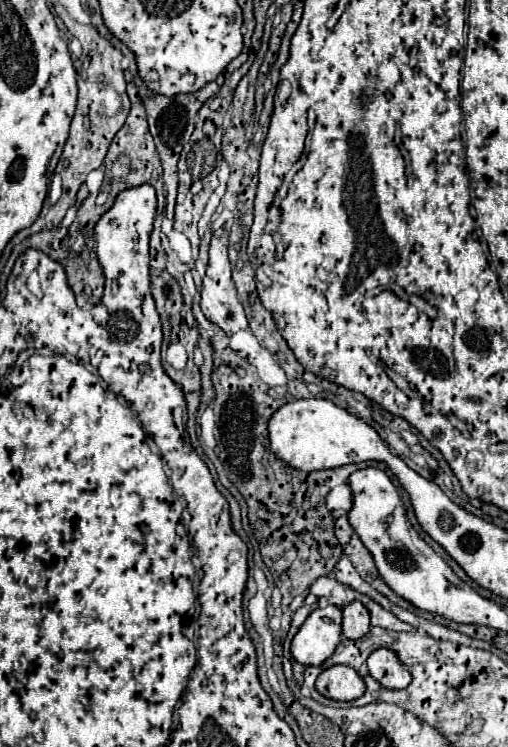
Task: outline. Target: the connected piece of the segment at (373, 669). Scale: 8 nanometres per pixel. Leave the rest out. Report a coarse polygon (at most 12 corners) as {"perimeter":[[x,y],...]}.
{"perimeter":[[387,648],[367,658],[369,676],[383,688],[403,690],[411,674]]}

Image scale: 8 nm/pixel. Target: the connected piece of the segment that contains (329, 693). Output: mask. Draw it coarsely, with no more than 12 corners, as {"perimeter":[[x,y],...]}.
{"perimeter":[[331,666],[315,682],[319,694],[349,702],[365,692],[349,666]]}

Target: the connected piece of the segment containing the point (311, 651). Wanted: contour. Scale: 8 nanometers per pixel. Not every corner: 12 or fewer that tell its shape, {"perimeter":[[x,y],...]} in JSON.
{"perimeter":[[313,610],[291,642],[303,666],[321,666],[341,638],[341,610]]}

